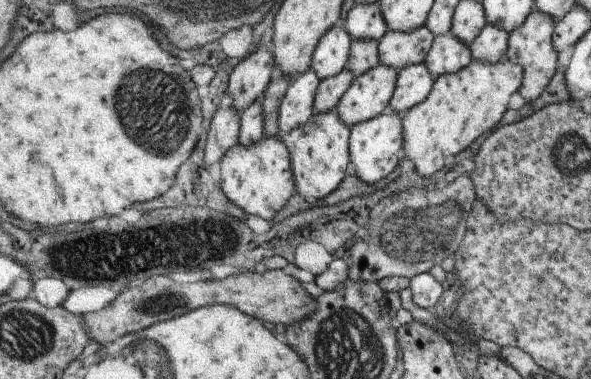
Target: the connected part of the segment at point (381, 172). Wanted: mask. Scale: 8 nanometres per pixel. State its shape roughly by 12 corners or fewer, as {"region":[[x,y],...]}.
{"region":[[392,109],[353,127],[362,182],[392,174],[405,152],[404,115]]}

